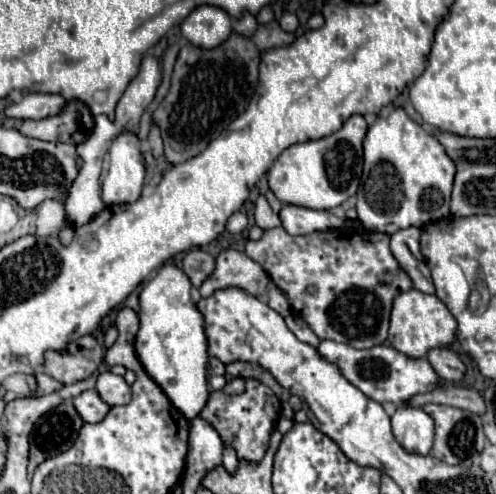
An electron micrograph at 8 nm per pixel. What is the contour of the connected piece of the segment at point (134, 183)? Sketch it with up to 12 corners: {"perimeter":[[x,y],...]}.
{"perimeter":[[124,132],[110,146],[102,182],[106,206],[142,196],[146,166],[140,140]]}

